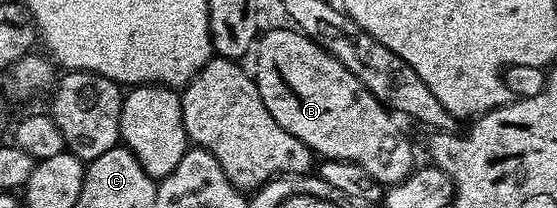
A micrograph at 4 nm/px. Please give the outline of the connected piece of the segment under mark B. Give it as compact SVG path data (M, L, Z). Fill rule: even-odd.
M286 26L275 27L272 31L264 30L258 36L257 50L254 52L254 55L256 55L253 78L259 87L261 101L265 101L265 109L269 109L269 113L273 113L273 121L277 121L277 125L281 125L281 129L293 133L293 137L297 137L302 141L316 156L322 157L323 159L353 161L353 165L361 165L361 169L365 169L365 173L369 173L372 180L380 185L390 185L406 179L416 166L415 151L411 148L410 141L403 136L402 129L399 128L398 121L400 122L400 120L388 108L379 103L377 97L373 97L373 93L369 93L369 89L365 89L365 85L361 85L361 81L357 81L357 77L353 77L353 73L349 73L349 69L345 69L345 65L341 65L341 61L337 61L337 57L333 57L324 47L314 43L308 35L303 34L302 31L296 29L294 26Z

